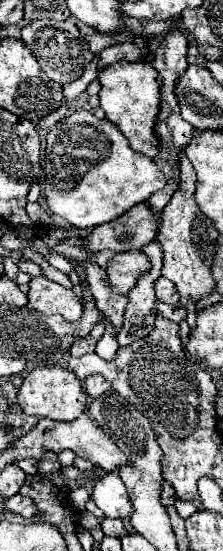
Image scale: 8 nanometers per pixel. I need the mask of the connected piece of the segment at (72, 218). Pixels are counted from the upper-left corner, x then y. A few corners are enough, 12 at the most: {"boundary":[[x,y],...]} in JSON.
{"boundary":[[79,110],[45,142],[49,210],[111,222],[167,184],[115,124]]}

